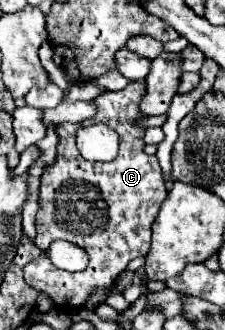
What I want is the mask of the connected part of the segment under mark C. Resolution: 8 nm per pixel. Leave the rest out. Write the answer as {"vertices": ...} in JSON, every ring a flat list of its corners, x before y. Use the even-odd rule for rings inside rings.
{"vertices":[[129,82,123,90,119,92,105,92,101,96,97,96,93,102,97,104,97,116,85,120,85,124,97,124,103,122,107,126,111,126,117,134,119,134,119,154,113,162,87,162,77,146,75,146,75,132,81,124,61,124,55,128,57,136,59,136,59,144,57,144,57,162,47,168,47,172,41,178,41,194,39,194,39,212,37,212,37,238,35,244,37,248,43,250,43,254,37,260,31,260,23,272,25,272,25,282,29,282,29,286,45,292,59,310,63,312,73,312,77,308,81,308,87,298,97,292,97,290,109,290,113,286,113,282,117,280,117,276,127,268,127,264,137,258,137,256,145,256,149,252,149,244,151,244,151,224,163,204,163,200,167,198,167,182,163,180,163,172,161,166,157,162,157,156,149,156,143,152,143,128,139,128,135,124,135,120,141,116,139,112,139,102,145,94,145,84,143,82],[53,240,67,240,79,248,83,248,89,254,89,266,81,272,67,272,67,270,59,270,51,264,49,256,45,254,45,250,49,248,49,244]]}

